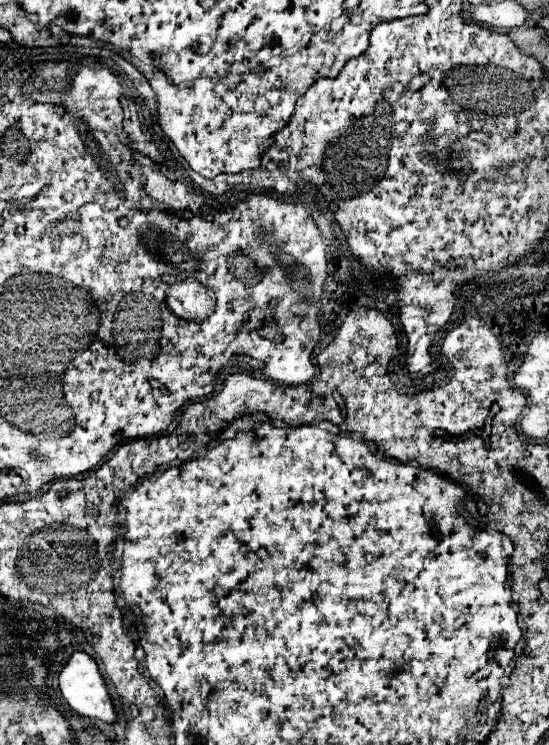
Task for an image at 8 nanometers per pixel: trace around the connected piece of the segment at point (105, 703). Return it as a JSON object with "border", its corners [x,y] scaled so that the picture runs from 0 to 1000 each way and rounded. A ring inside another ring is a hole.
{"border":[[[135,875],[109,902],[109,929],[128,950],[149,961],[182,964],[200,972],[215,966],[193,915],[175,889],[153,875]]]}

